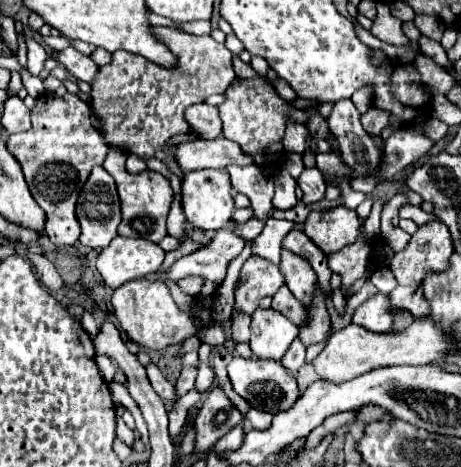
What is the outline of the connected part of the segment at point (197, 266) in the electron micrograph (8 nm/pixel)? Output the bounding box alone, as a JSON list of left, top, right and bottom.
[150,220,244,294]

